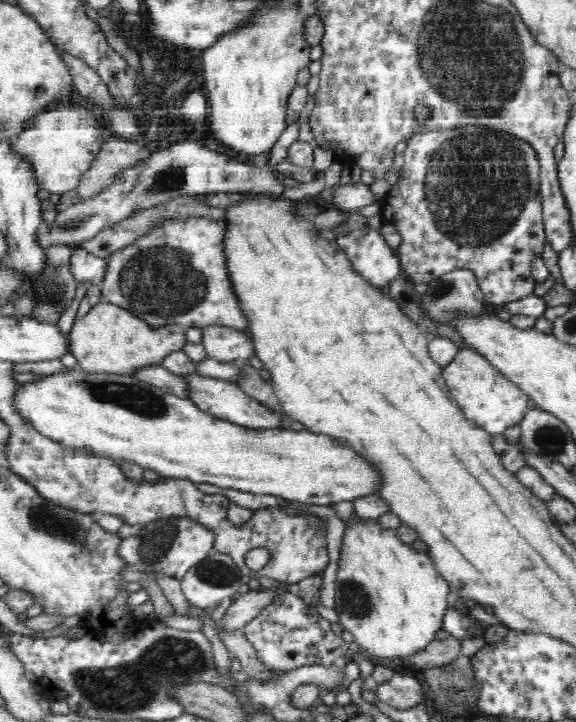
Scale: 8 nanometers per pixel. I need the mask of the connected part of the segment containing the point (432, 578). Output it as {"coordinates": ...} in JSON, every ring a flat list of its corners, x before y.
{"coordinates":[[360,520,346,528,342,552,339,554,338,577,336,579,334,610,338,612,338,623,343,630,354,635,354,641,370,655,370,660,409,659,437,638,443,628,443,616,448,610,453,595,444,577,437,572,432,558,410,548,401,541,397,530,384,530,373,520]]}

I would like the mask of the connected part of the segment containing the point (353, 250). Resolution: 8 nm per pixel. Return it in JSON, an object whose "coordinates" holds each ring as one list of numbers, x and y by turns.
{"coordinates":[[364,226,337,239,346,249,353,267,379,289,389,285,401,273,398,254,382,237,380,229]]}

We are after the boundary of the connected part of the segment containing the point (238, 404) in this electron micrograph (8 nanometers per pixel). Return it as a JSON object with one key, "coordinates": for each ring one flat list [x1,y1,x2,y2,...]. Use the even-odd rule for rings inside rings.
{"coordinates":[[201,373,178,374,183,382,187,383,187,398,191,400,200,410,217,416,219,419,230,421,232,424,243,425,251,429,275,429,284,428,282,420,274,411,267,410,257,400,250,398,241,385,233,381,202,376]]}

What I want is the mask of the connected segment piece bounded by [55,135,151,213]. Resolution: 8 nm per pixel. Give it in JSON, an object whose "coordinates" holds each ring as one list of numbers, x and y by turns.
{"coordinates":[[115,135,102,144,98,156,90,164,89,170,81,177,73,192,63,193,56,204,56,212,62,212,69,205,94,197,100,190,112,184,112,178,123,169,145,158,151,150,139,146,134,141,118,139]]}

